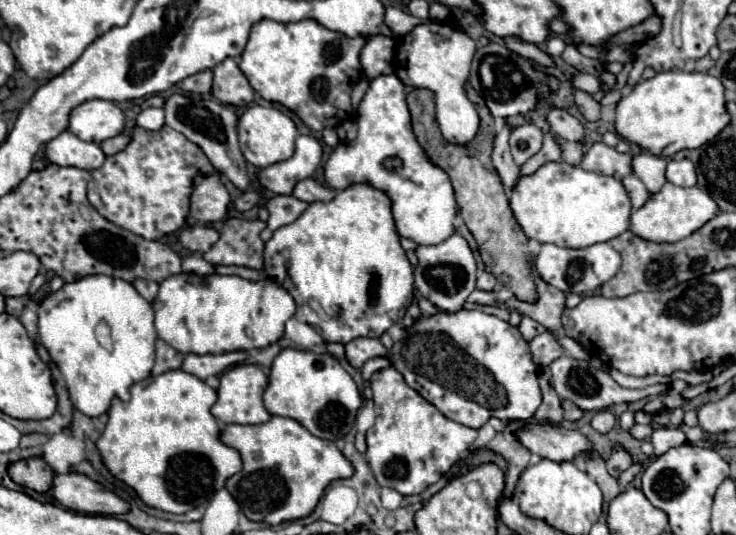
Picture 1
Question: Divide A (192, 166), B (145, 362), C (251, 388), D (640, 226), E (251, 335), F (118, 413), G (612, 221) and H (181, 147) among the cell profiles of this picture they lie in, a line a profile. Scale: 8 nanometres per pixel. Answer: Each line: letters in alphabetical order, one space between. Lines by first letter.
A H
B
C
D
E
F
G

